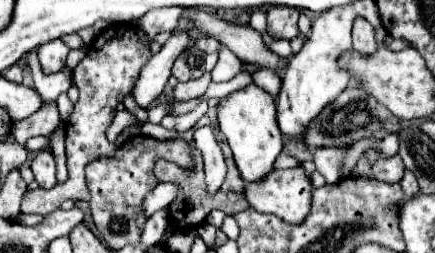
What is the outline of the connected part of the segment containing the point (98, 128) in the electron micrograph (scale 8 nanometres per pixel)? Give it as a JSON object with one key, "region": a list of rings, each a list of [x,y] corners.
{"region":[[[112,24],[96,40],[90,44],[86,58],[73,71],[73,82],[80,90],[80,98],[74,104],[74,112],[66,124],[66,166],[68,166],[68,182],[56,184],[50,190],[28,190],[22,196],[22,214],[50,214],[60,208],[64,200],[90,200],[90,192],[86,186],[84,168],[96,158],[112,156],[116,146],[106,140],[106,128],[110,126],[116,106],[132,92],[132,84],[140,74],[140,68],[150,58],[150,46],[138,38],[138,30],[134,24]]]}

